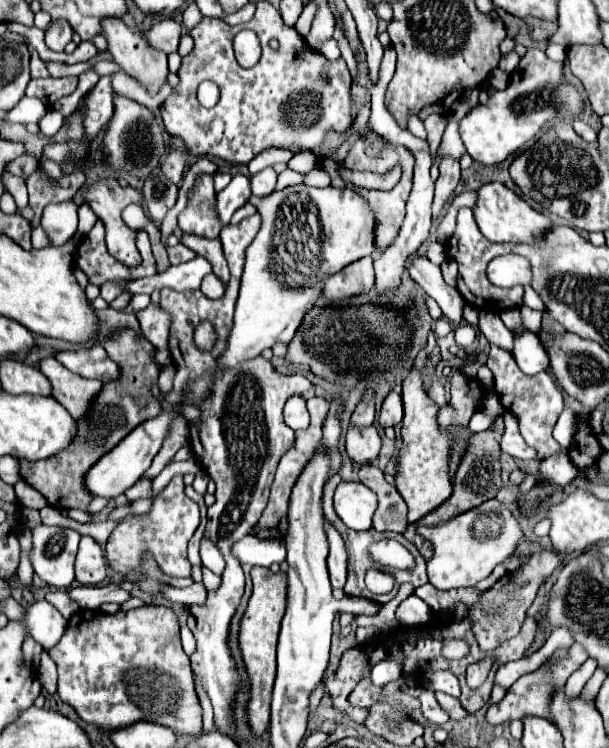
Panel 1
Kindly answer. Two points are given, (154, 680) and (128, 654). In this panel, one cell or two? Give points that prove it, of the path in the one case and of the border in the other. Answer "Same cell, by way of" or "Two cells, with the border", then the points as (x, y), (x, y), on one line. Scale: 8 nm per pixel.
Same cell, by way of (136, 671)

